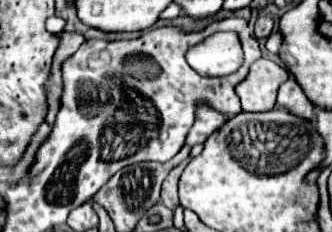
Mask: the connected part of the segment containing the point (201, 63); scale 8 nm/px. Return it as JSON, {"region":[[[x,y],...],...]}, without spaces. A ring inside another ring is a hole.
{"region":[[[217,32],[193,46],[187,62],[201,76],[227,76],[243,64],[241,42],[235,32]]]}

